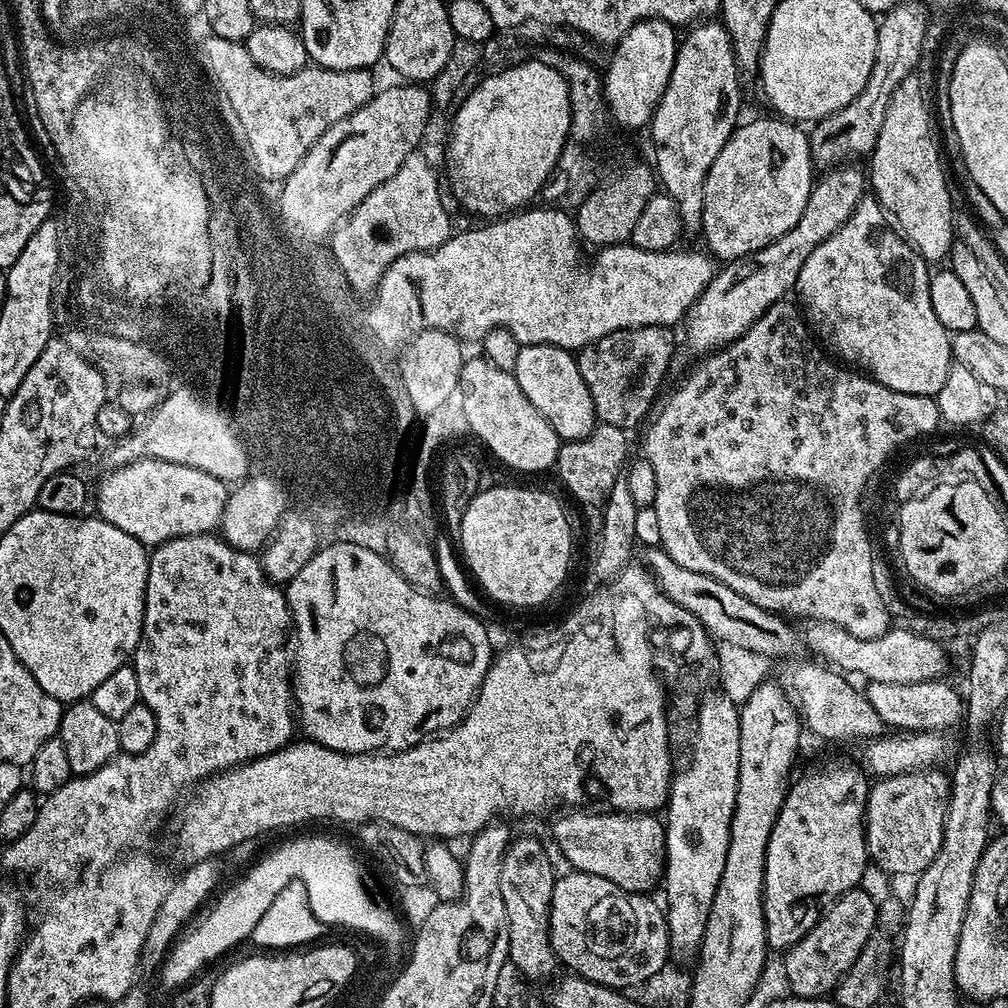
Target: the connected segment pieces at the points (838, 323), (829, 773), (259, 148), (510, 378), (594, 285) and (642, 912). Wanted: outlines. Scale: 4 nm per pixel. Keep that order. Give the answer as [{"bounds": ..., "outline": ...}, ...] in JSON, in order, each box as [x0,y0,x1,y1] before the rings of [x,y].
[{"bounds":[794,194,954,397],"outline":[[[866,194],[844,225],[806,258],[794,292],[800,295],[803,315],[815,335],[829,349],[832,347],[845,365],[855,366],[890,390],[935,397],[947,380],[954,357],[950,333],[938,322],[934,306],[930,306],[929,275],[924,257],[904,239],[875,195]]]},{"bounds":[764,764,870,950],"outline":[[[824,764],[806,773],[801,780],[791,781],[766,846],[764,925],[769,949],[787,950],[797,944],[800,937],[820,921],[828,905],[857,887],[863,881],[860,879],[864,871],[870,868],[868,843],[864,837],[864,811],[868,805],[870,780],[865,769],[856,764]]]},{"bounds":[202,36,378,181],"outline":[[[211,36],[202,44],[204,50],[204,60],[202,67],[205,73],[214,81],[219,95],[223,97],[232,107],[232,112],[236,115],[236,120],[240,123],[240,128],[244,131],[244,140],[248,143],[248,152],[251,167],[255,169],[257,176],[268,180],[284,181],[306,158],[306,154],[342,118],[354,114],[363,104],[369,100],[377,91],[378,83],[367,68],[351,68],[350,70],[334,70],[333,68],[322,68],[319,66],[309,66],[298,70],[289,76],[279,76],[273,72],[262,70],[250,58],[247,47],[241,42],[230,42],[226,38]]]},{"bounds":[459,358,562,472],"outline":[[[468,358],[460,370],[459,390],[465,399],[471,435],[476,435],[502,463],[520,472],[544,472],[555,465],[562,441],[546,418],[530,406],[530,398],[522,394],[513,373],[498,370],[486,359]]]},{"bounds":[371,206,718,350],"outline":[[[532,206],[527,210],[520,210],[503,218],[493,219],[491,222],[485,223],[488,224],[485,228],[472,228],[469,232],[457,231],[449,240],[442,242],[442,246],[438,246],[434,250],[411,252],[393,262],[386,270],[386,274],[382,274],[382,278],[377,282],[374,289],[377,303],[371,325],[379,328],[378,339],[380,339],[380,343],[387,346],[393,346],[393,344],[400,346],[409,338],[415,336],[416,333],[425,332],[431,328],[449,332],[450,335],[455,336],[461,342],[467,342],[467,340],[480,342],[483,341],[485,334],[490,330],[505,328],[510,330],[510,334],[514,334],[514,338],[518,338],[518,342],[522,346],[526,344],[553,344],[559,348],[579,350],[588,344],[593,344],[598,338],[602,338],[606,334],[614,334],[623,328],[641,328],[651,324],[679,325],[687,317],[688,309],[691,308],[692,303],[706,290],[706,286],[718,271],[717,261],[707,251],[676,252],[677,250],[669,250],[655,252],[654,250],[636,248],[631,242],[609,244],[607,248],[599,249],[593,260],[587,260],[584,257],[583,250],[585,251],[585,249],[582,247],[582,241],[576,235],[575,219],[569,213],[567,216],[566,213],[559,212],[561,209],[556,206],[536,207]]]},{"bounds":[548,870,669,989],"outline":[[[568,870],[561,875],[554,886],[548,914],[548,933],[557,961],[564,964],[569,973],[602,986],[622,989],[646,982],[669,963],[668,917],[665,909],[652,901],[651,895],[643,892],[627,892],[614,882],[598,874]]]}]

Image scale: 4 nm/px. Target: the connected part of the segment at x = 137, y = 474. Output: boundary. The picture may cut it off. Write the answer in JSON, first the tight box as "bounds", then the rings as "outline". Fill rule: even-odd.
{"bounds":[94,460,230,546],"outline":[[[135,460],[133,464],[121,464],[108,471],[112,472],[94,484],[95,511],[101,520],[110,522],[110,526],[118,526],[118,530],[126,530],[126,534],[133,536],[139,544],[155,546],[183,536],[212,534],[219,529],[230,488],[225,481],[214,478],[214,474],[165,460]]]}

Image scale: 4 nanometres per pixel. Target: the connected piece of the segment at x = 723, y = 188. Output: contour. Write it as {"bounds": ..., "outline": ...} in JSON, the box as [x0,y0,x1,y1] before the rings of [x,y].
{"bounds":[702,118,812,262],"outline":[[[783,118],[741,123],[706,174],[702,237],[717,261],[731,262],[770,246],[802,218],[812,193],[812,141],[799,123]]]}

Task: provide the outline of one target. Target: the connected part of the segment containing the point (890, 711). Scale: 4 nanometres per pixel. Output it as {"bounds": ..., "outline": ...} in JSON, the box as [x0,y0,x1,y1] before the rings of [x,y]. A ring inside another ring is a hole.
{"bounds":[864,679,964,733],"outline":[[[937,679],[918,683],[874,683],[869,681],[864,693],[881,721],[891,729],[911,732],[945,733],[964,716],[963,697],[946,681]]]}

